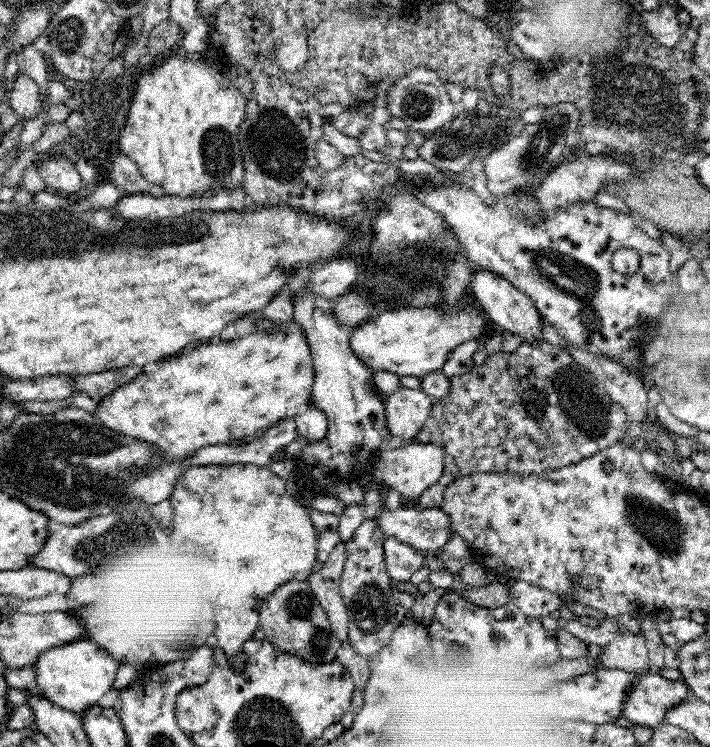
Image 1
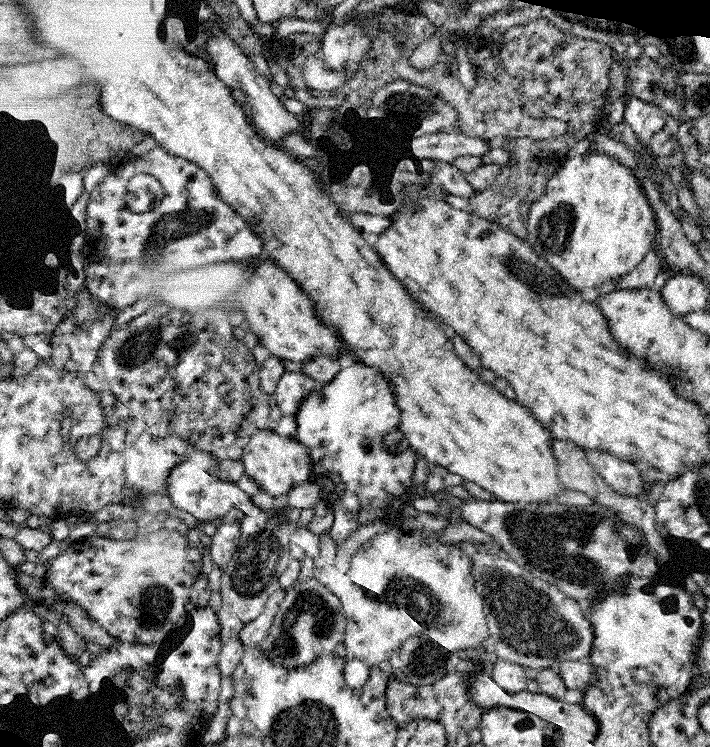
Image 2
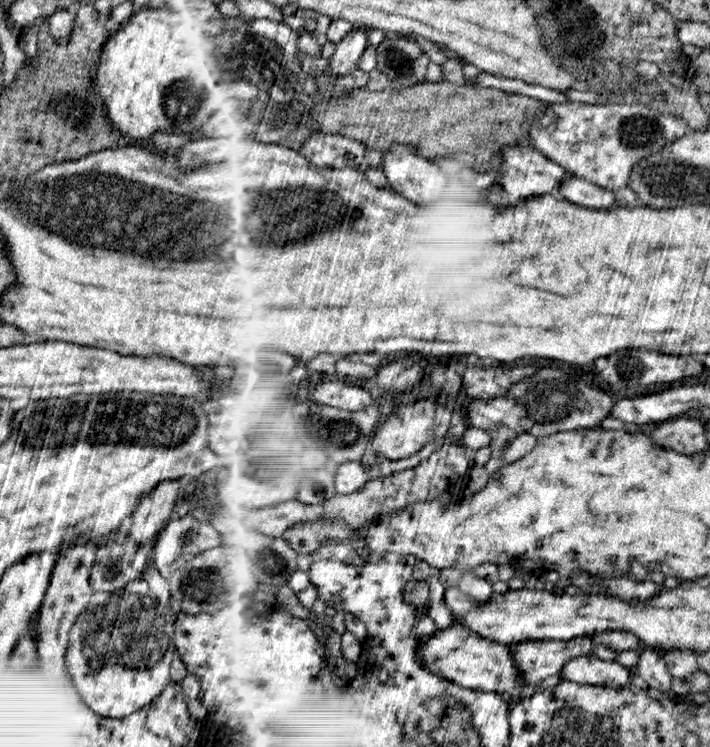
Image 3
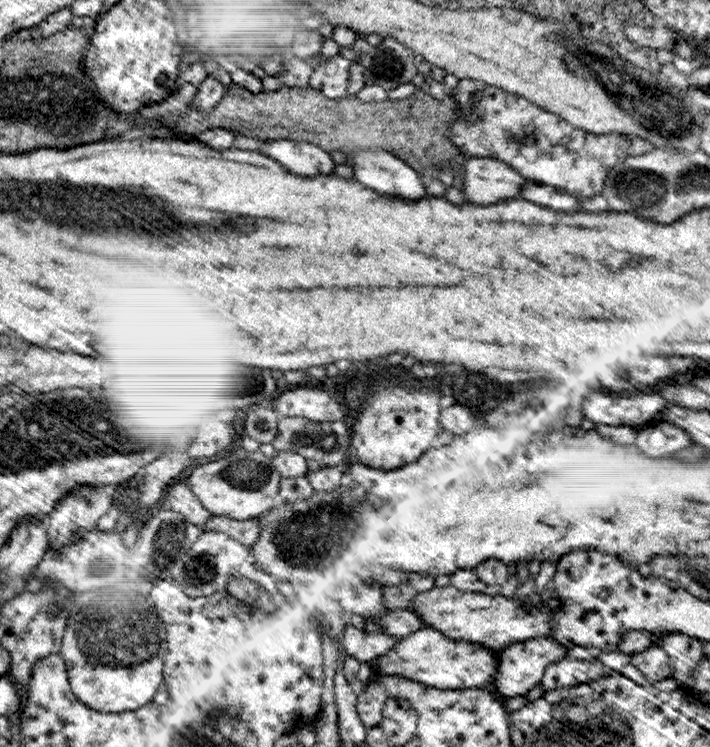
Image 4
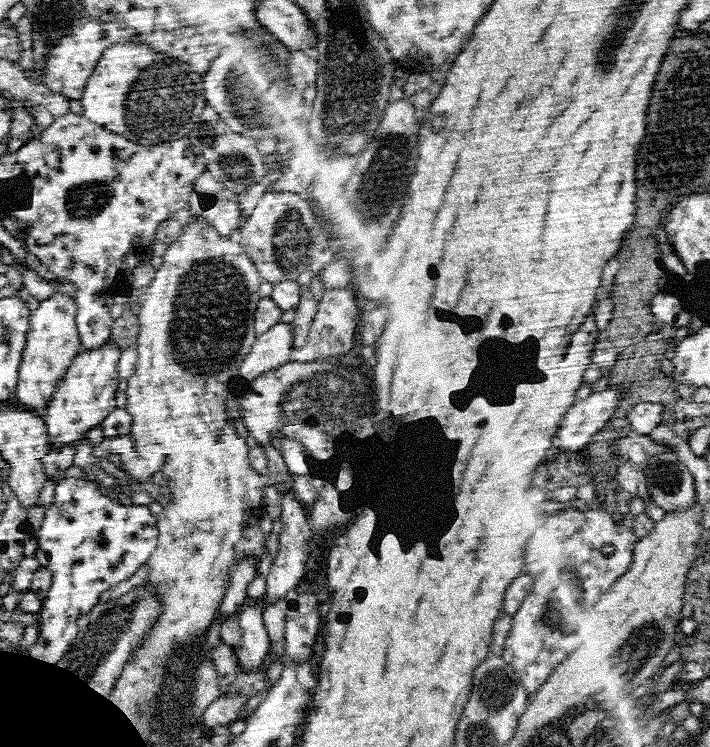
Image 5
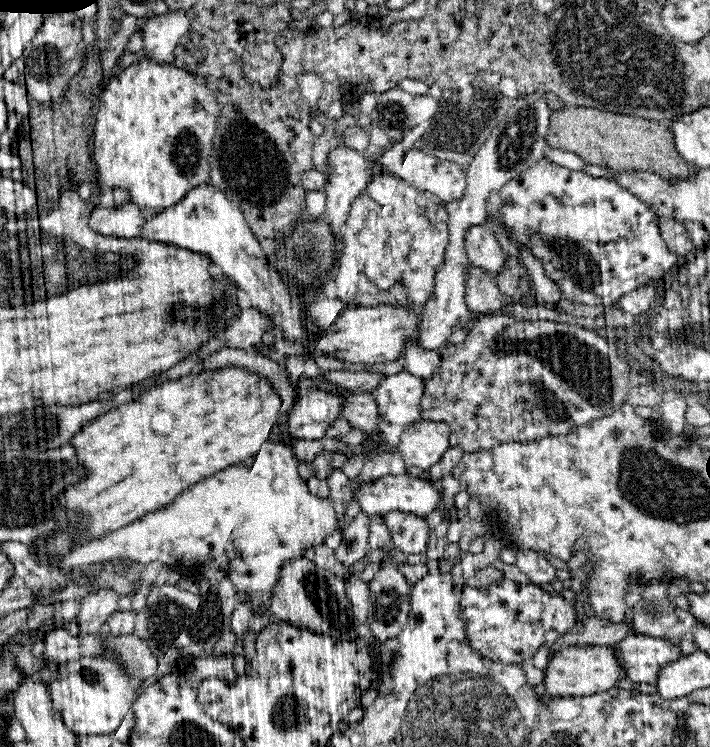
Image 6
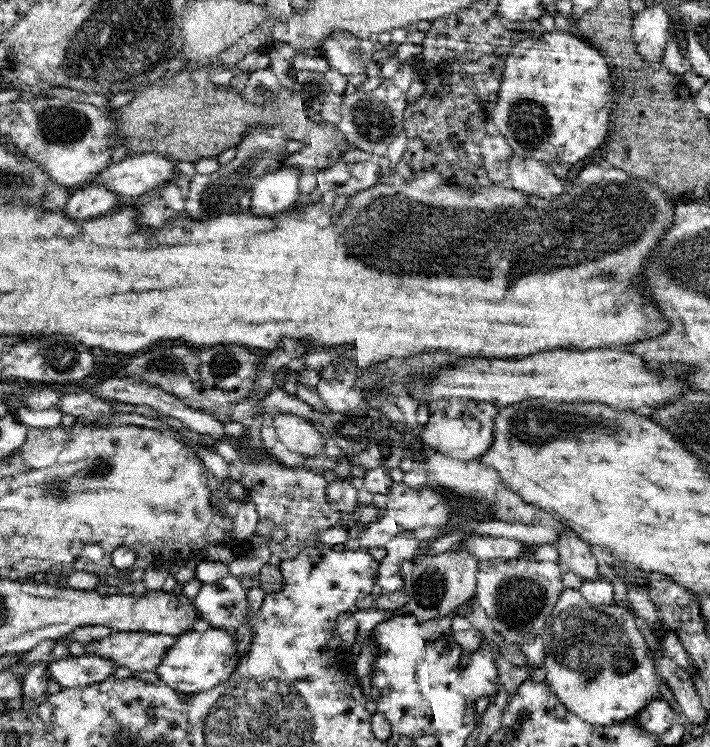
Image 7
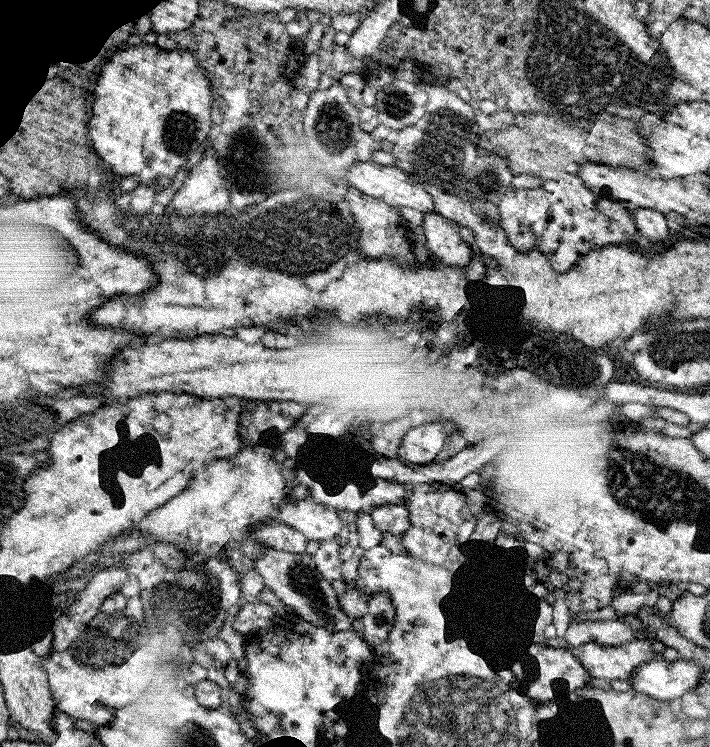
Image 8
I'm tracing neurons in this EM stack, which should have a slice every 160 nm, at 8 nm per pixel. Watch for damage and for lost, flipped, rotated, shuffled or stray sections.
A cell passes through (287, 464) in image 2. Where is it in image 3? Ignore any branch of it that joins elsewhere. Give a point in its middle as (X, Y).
(409, 428)

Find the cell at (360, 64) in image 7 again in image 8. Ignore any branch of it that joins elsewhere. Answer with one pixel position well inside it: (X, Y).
(371, 33)

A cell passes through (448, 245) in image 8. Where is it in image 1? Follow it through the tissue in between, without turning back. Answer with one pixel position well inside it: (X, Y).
(510, 310)

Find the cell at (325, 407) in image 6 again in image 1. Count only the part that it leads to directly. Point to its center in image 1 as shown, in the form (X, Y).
(67, 464)

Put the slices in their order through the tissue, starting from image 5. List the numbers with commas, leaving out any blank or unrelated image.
5, 4, 3, 7, 8, 6, 1, 2

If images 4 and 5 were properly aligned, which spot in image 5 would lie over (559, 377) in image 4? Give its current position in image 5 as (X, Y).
(329, 582)

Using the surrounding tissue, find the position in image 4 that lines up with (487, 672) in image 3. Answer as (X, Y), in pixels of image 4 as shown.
(495, 674)

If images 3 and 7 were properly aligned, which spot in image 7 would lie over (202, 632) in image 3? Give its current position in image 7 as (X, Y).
(512, 638)

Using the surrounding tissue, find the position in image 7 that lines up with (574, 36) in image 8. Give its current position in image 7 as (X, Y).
(124, 12)

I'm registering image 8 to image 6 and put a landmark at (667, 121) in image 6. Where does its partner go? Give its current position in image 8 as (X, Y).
(667, 125)

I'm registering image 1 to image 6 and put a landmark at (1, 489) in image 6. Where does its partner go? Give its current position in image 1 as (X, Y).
(3, 452)

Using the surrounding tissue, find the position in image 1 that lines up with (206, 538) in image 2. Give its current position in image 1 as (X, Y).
(428, 581)

